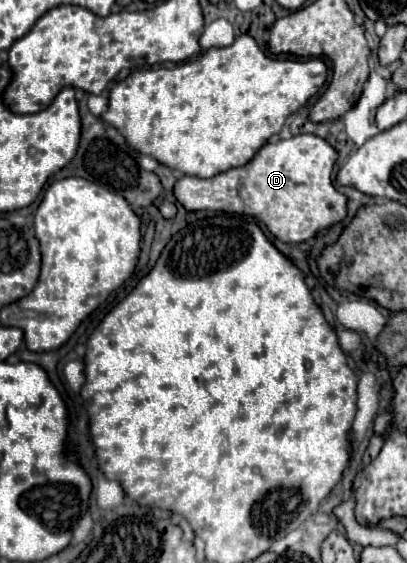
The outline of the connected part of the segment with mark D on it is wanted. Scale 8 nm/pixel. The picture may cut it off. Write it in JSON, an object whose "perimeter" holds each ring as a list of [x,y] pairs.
{"perimeter":[[[296,135],[264,143],[246,167],[228,169],[210,179],[182,177],[172,193],[186,211],[222,211],[260,219],[284,243],[300,243],[346,217],[346,197],[332,185],[336,149],[316,135]]]}

